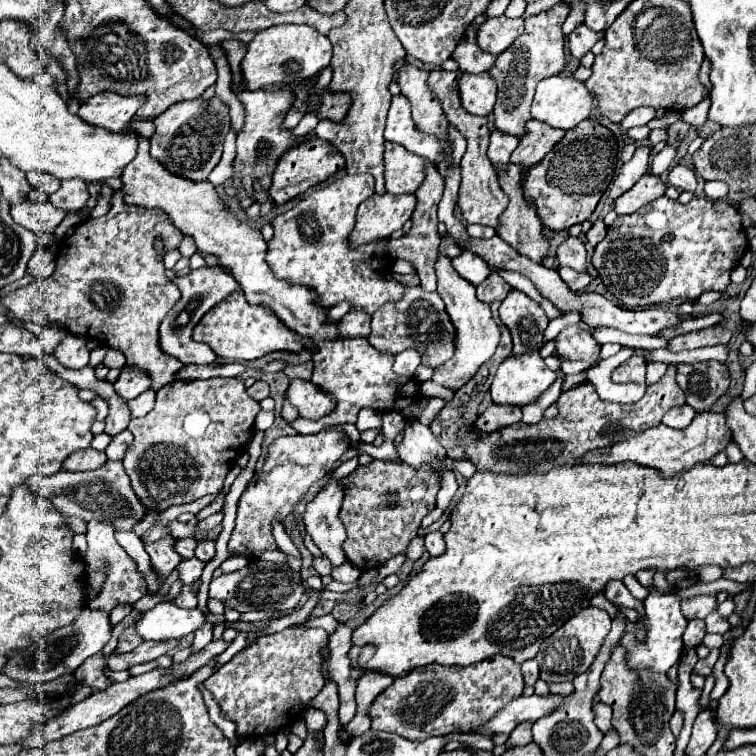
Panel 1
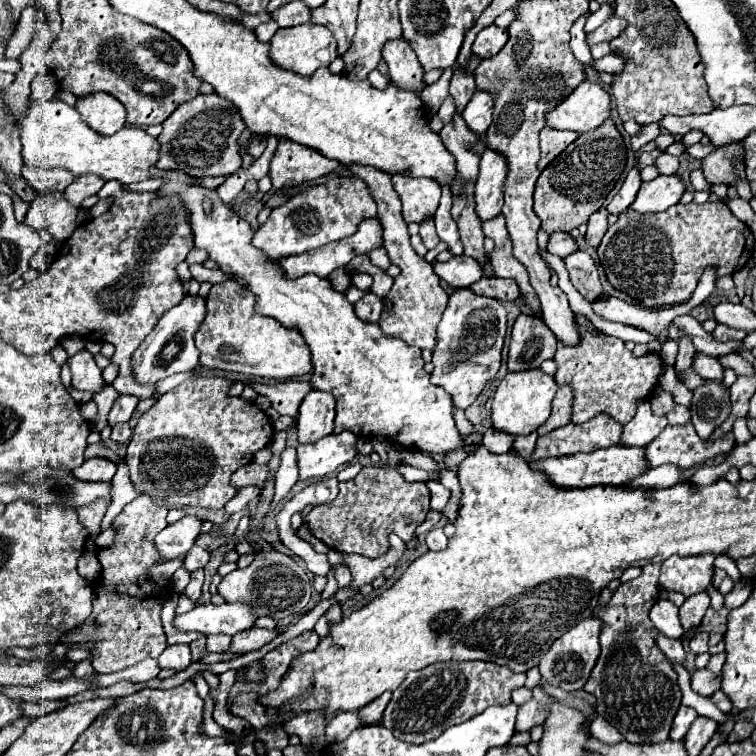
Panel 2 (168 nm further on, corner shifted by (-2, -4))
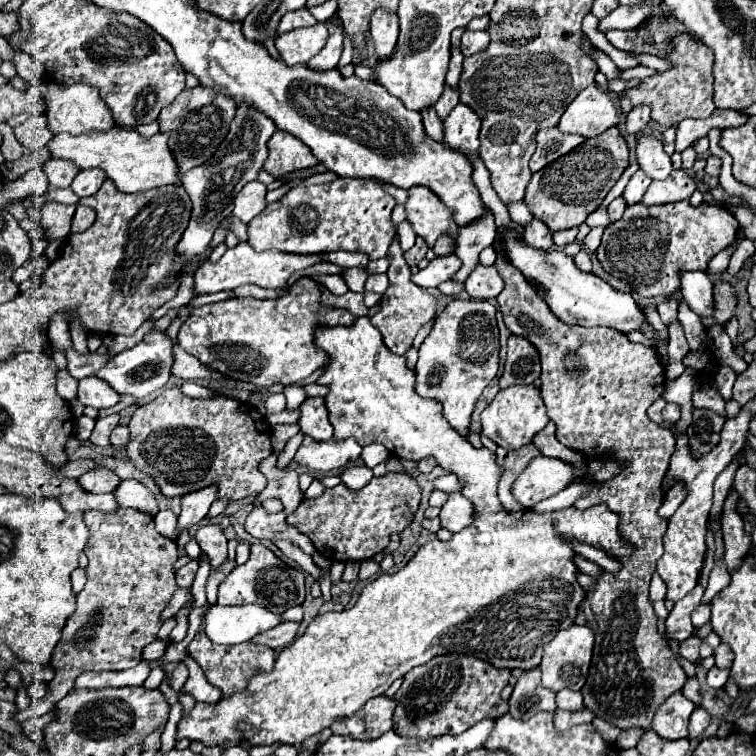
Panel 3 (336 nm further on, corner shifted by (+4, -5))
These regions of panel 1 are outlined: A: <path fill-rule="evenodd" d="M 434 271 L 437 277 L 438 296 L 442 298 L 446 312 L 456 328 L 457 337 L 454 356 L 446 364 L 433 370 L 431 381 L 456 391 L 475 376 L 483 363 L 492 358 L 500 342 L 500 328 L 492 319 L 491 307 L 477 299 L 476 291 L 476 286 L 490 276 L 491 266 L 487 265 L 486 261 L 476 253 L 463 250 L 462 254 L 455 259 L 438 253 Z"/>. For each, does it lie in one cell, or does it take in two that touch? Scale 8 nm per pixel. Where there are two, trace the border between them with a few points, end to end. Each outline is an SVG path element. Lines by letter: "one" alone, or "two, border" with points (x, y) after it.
A: two, border (452, 259), (451, 264), (453, 268), (475, 286)

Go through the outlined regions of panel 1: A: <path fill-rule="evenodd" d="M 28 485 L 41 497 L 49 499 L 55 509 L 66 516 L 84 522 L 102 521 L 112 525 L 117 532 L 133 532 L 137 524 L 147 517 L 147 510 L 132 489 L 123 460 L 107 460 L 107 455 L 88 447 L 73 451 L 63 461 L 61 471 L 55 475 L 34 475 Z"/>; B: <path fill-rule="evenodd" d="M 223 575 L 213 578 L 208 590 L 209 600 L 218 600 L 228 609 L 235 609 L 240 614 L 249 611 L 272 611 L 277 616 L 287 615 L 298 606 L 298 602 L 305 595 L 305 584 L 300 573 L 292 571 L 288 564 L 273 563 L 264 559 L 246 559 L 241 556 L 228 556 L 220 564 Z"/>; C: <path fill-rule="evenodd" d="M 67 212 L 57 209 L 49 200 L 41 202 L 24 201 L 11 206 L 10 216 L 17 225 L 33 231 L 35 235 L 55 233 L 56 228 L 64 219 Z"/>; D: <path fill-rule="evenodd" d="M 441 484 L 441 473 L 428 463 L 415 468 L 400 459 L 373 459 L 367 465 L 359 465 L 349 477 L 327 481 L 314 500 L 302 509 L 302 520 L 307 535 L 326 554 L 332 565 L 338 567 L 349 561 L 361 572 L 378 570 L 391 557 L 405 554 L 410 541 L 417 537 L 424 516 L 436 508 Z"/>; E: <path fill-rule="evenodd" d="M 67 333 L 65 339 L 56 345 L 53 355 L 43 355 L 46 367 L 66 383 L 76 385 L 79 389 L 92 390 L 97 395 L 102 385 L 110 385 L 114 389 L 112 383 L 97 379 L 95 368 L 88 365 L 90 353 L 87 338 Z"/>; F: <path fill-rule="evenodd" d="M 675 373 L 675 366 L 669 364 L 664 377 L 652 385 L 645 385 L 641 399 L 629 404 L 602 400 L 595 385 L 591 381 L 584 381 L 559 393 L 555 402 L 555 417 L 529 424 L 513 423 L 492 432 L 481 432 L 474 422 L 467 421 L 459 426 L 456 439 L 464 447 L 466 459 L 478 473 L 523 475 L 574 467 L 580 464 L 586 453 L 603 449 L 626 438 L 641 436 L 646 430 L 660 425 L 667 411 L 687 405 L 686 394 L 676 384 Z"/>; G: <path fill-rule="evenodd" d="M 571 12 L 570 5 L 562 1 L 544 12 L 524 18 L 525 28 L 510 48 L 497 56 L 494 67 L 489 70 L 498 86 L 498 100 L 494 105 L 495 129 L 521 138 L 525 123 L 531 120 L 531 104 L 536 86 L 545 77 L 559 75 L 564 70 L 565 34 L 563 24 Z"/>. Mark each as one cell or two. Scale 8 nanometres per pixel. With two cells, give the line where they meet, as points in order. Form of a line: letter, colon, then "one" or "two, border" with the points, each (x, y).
A: two, border (107, 460), (96, 468), (89, 470), (61, 470)
B: two, border (249, 560), (243, 567), (223, 574)
C: one
D: two, border (344, 478), (342, 481), (346, 488), (338, 517), (345, 531), (341, 548), (347, 560)
E: two, border (53, 354), (62, 364), (72, 369), (87, 365)
F: one
G: one

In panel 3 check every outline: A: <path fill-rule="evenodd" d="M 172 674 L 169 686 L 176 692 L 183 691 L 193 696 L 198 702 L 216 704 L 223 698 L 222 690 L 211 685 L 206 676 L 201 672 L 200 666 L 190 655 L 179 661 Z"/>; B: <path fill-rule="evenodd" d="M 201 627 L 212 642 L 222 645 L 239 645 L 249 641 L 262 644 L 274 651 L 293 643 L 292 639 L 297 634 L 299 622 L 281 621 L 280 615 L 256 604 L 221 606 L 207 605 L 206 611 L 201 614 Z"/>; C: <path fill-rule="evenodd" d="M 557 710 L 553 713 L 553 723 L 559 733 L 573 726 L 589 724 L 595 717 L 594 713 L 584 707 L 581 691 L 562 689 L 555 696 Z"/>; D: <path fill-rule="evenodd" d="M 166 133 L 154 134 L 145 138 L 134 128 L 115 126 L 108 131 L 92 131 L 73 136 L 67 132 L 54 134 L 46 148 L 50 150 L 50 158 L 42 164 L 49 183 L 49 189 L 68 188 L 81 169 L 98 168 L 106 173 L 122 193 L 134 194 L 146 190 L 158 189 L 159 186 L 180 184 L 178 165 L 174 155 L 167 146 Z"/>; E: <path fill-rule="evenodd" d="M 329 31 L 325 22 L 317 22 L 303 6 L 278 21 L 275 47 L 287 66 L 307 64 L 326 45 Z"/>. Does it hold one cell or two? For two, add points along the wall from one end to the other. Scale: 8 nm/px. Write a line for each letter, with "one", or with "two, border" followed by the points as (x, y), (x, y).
A: two, border (183, 661), (188, 670), (188, 675), (180, 688), (181, 690)
B: two, border (281, 621), (272, 628), (258, 633), (251, 640)
C: two, border (584, 707), (575, 711), (557, 709)
D: two, border (52, 158), (68, 159), (80, 169)
E: two, border (317, 23), (295, 27), (277, 34)

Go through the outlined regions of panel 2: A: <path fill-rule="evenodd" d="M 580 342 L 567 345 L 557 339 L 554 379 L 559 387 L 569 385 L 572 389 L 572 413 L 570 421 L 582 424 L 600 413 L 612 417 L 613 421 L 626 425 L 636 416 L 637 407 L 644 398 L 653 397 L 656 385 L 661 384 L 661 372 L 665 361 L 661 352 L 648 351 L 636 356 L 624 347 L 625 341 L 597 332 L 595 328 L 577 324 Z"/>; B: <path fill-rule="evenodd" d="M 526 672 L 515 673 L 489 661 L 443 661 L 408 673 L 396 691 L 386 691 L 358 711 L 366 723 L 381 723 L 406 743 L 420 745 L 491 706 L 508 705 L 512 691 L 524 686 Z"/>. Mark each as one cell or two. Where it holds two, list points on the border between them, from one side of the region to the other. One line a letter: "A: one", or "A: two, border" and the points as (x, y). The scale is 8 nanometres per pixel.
A: one
B: two, border (393, 692), (383, 710), (380, 722)

